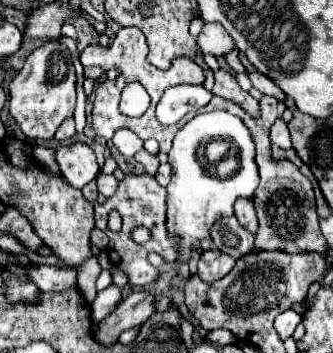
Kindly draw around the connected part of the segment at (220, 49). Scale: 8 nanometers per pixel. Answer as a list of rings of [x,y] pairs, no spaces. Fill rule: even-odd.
[[[205,23],[203,25],[203,39],[197,39],[201,53],[225,57],[229,51],[235,49],[233,37],[219,25],[219,23]]]

